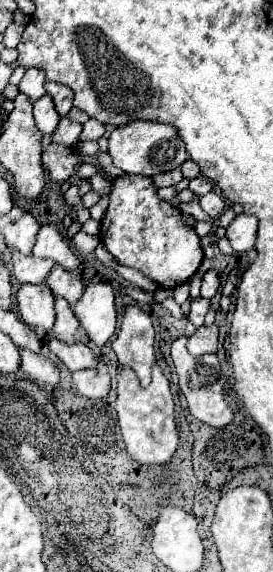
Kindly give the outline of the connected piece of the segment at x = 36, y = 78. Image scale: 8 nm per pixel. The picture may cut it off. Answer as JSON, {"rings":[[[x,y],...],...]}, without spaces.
{"rings":[[[28,68],[18,86],[20,86],[22,94],[26,94],[32,102],[36,102],[38,98],[42,98],[46,94],[46,90],[44,90],[44,72],[36,70],[36,68]]]}

